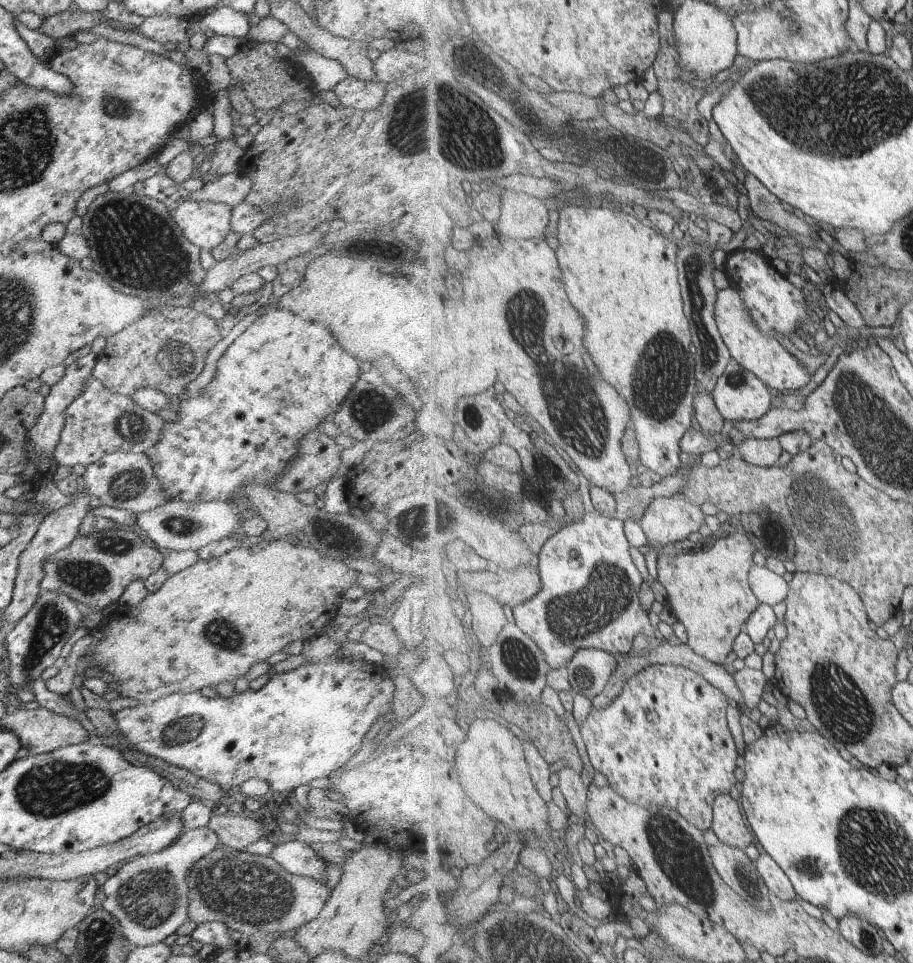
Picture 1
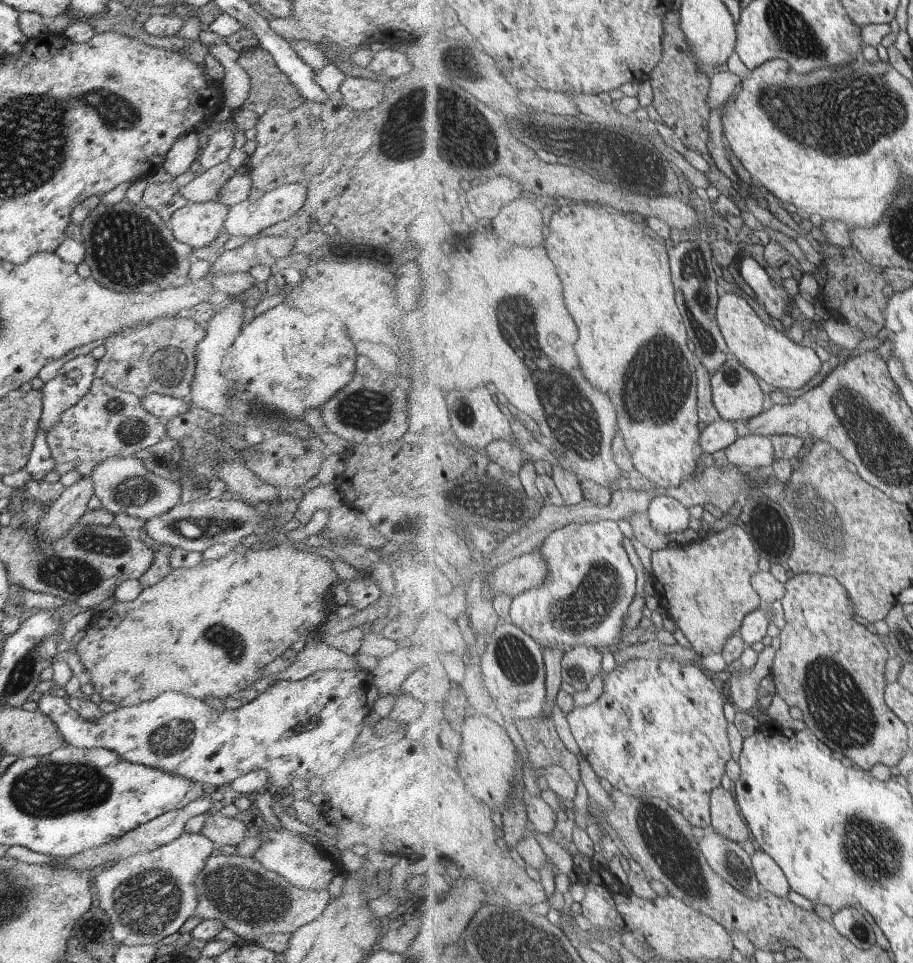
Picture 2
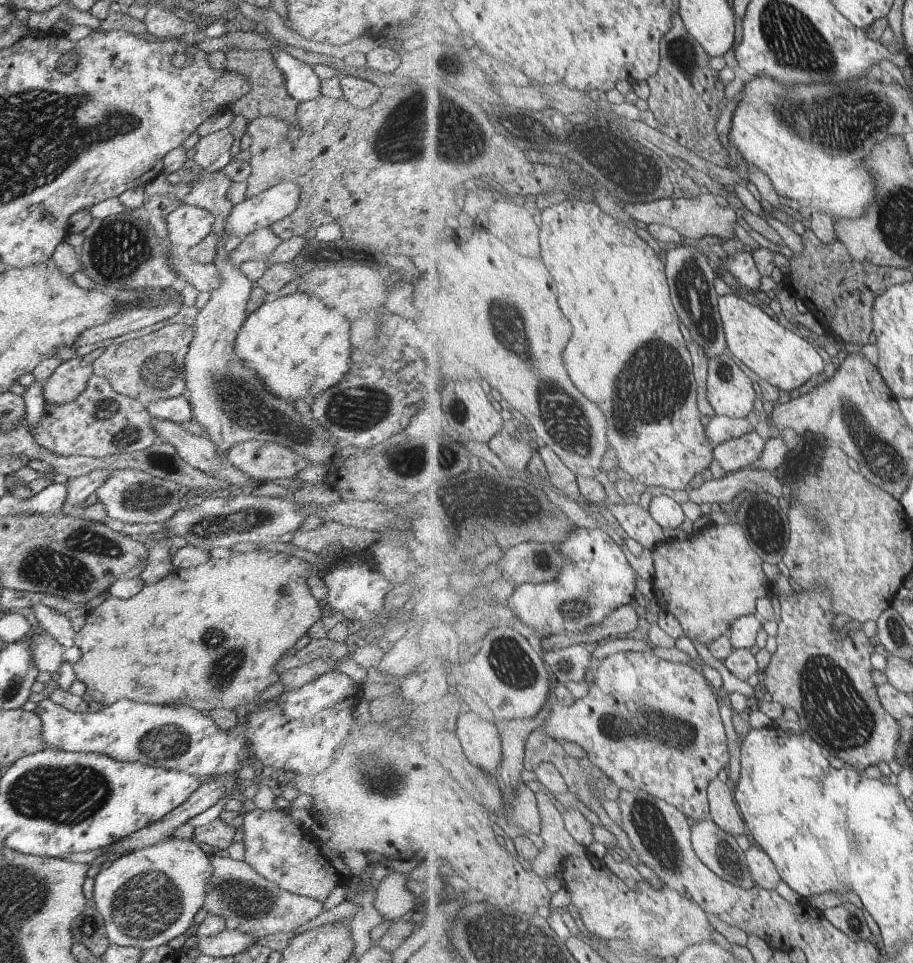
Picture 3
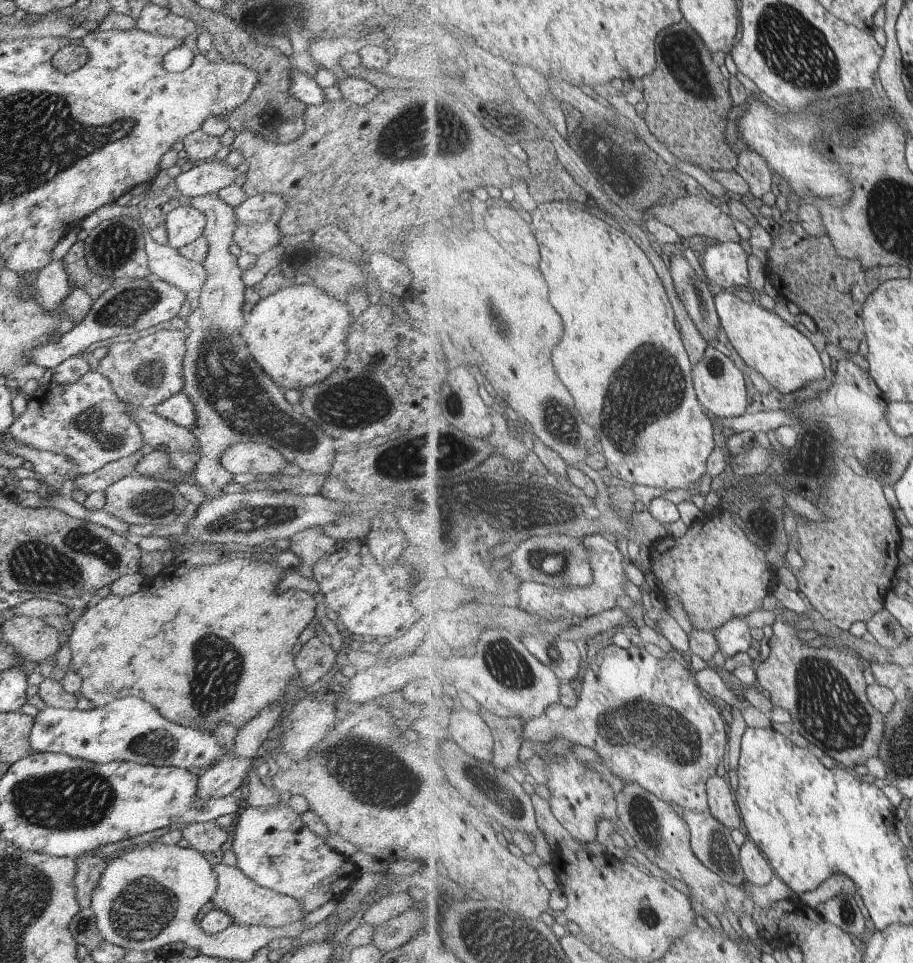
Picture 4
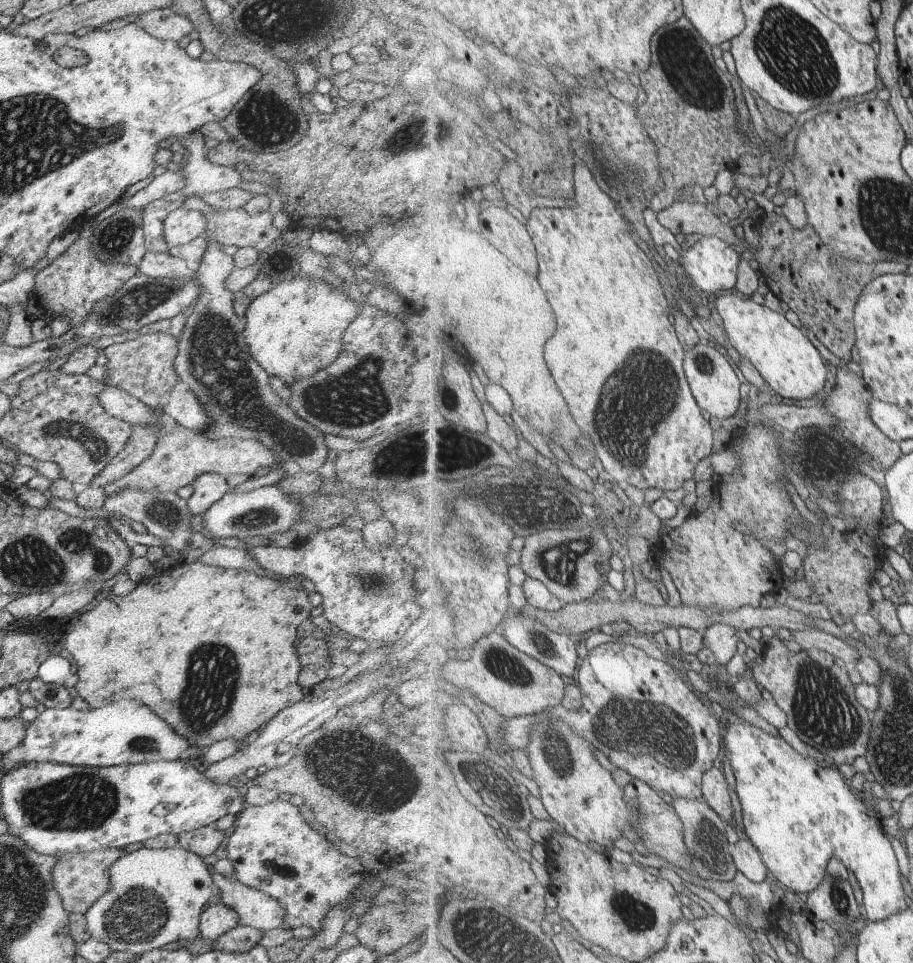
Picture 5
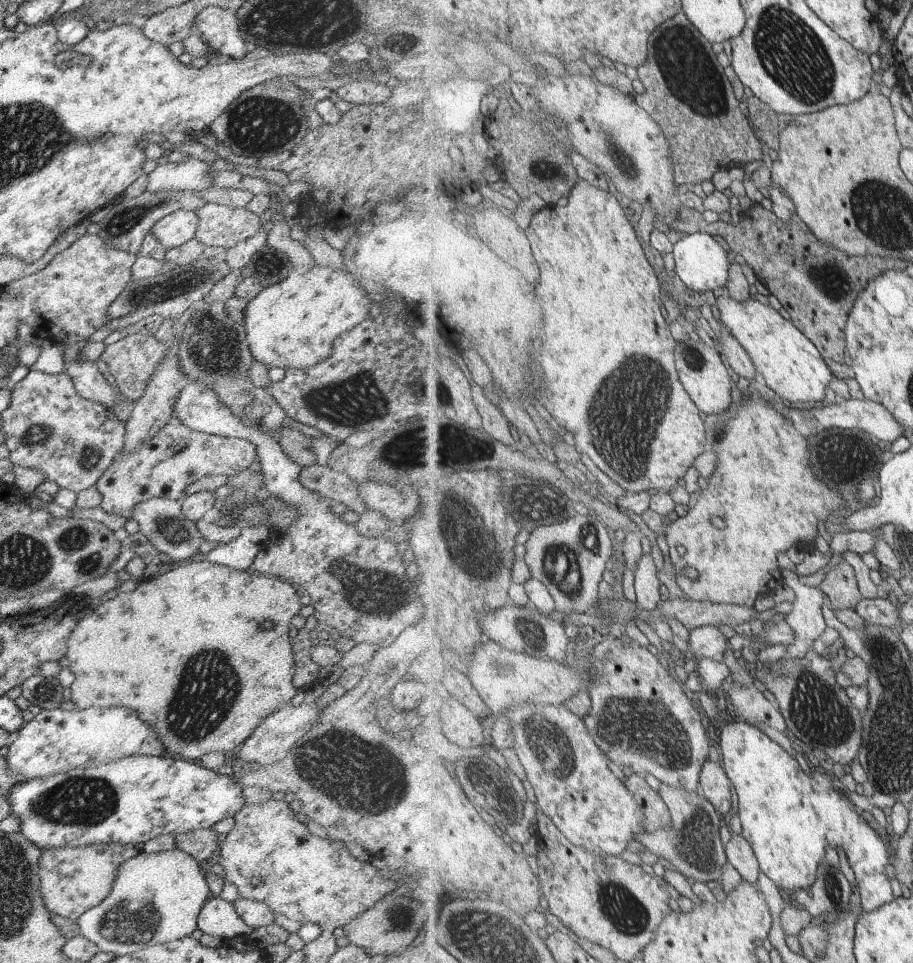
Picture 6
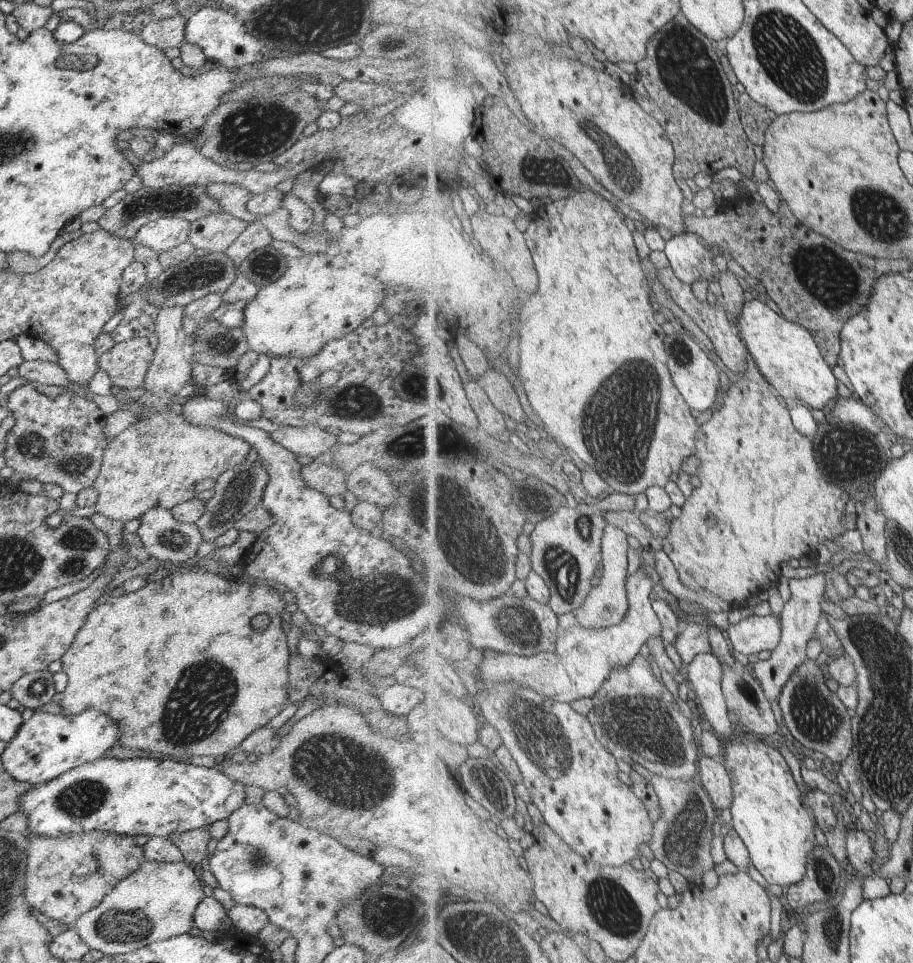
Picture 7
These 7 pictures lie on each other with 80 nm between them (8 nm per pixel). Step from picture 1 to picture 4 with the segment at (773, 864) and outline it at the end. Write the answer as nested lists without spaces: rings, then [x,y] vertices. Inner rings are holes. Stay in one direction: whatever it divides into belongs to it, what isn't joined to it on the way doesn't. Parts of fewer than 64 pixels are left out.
[[[747,841],[741,847],[739,860],[746,878],[753,884],[765,886],[776,876],[770,860],[755,842]]]

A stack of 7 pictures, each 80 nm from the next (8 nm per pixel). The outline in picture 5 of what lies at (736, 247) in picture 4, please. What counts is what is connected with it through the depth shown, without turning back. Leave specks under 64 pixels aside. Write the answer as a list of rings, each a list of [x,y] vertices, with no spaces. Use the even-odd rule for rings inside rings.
[[[702,237],[690,249],[680,251],[680,263],[687,280],[706,295],[733,290],[739,274],[735,246],[716,237]]]

